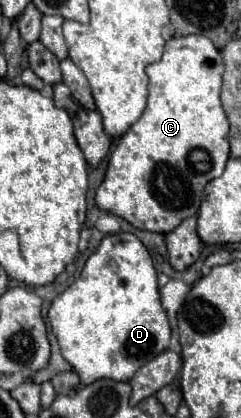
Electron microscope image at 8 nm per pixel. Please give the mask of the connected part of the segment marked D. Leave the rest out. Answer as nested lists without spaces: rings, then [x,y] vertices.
[[[131,232],[105,236],[99,248],[85,262],[81,276],[51,302],[49,322],[53,334],[59,340],[63,358],[73,366],[83,384],[91,384],[101,378],[127,382],[143,364],[147,364],[147,360],[153,360],[159,352],[167,350],[171,340],[171,326],[161,306],[157,272],[143,242]]]

